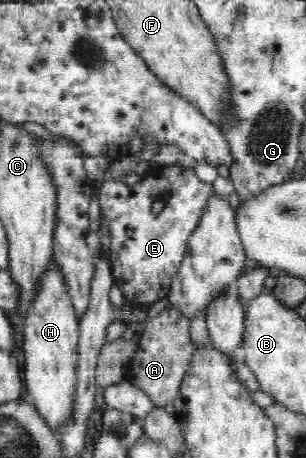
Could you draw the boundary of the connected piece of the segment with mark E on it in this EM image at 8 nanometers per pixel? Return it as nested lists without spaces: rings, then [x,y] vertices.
[[[176,165],[148,172],[136,190],[130,190],[122,182],[106,184],[106,178],[98,190],[102,216],[108,222],[113,284],[120,288],[126,305],[143,307],[168,298],[188,241],[209,196],[214,193],[212,184],[200,180],[193,168]]]

